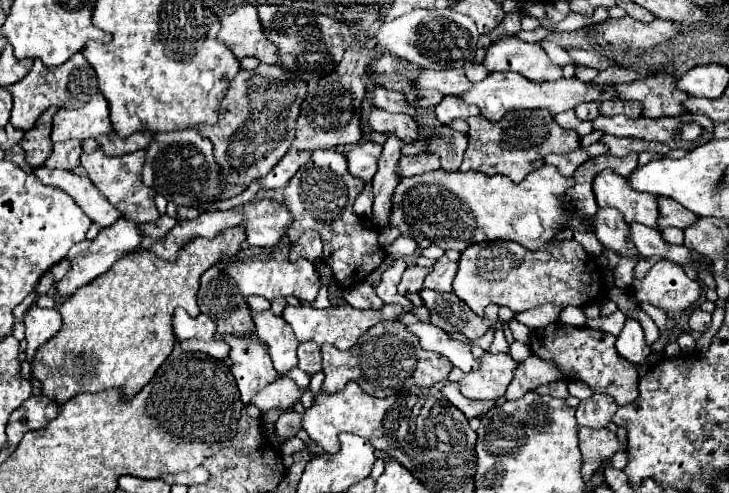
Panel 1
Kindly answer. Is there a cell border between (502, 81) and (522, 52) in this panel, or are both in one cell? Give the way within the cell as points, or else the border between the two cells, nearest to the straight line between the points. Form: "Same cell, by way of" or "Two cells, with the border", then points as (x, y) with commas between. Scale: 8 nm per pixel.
Two cells, with the border (491, 73), (500, 70), (518, 72), (521, 76), (525, 76), (525, 78), (528, 78), (533, 82), (557, 81), (561, 78), (564, 78)

